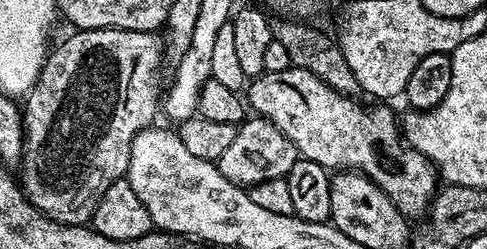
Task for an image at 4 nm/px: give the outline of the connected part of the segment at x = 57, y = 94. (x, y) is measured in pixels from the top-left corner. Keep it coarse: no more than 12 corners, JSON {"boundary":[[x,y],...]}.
{"boundary":[[72,32],[23,99],[22,191],[92,220],[159,115],[163,39]]}

